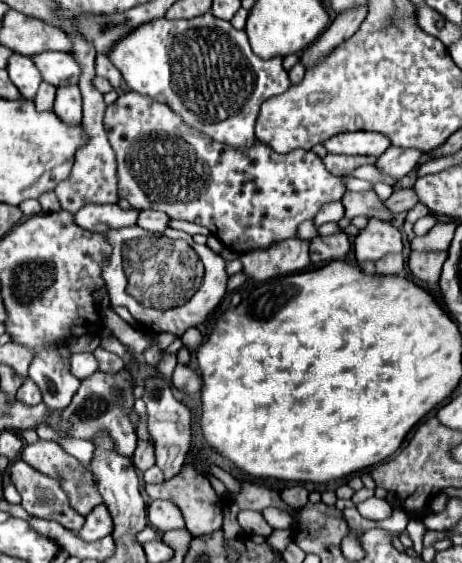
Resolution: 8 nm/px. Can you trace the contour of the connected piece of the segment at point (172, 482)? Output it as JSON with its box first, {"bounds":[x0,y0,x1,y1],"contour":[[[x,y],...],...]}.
{"bounds":[146,463,224,537],"contour":[[[192,463],[182,465],[182,471],[176,477],[168,479],[168,481],[162,481],[162,483],[156,483],[156,485],[146,483],[146,493],[148,493],[150,499],[168,499],[174,505],[178,505],[184,519],[186,519],[186,527],[194,537],[214,533],[214,531],[218,531],[222,527],[224,501],[222,501],[222,497],[216,495],[210,481]]]}

